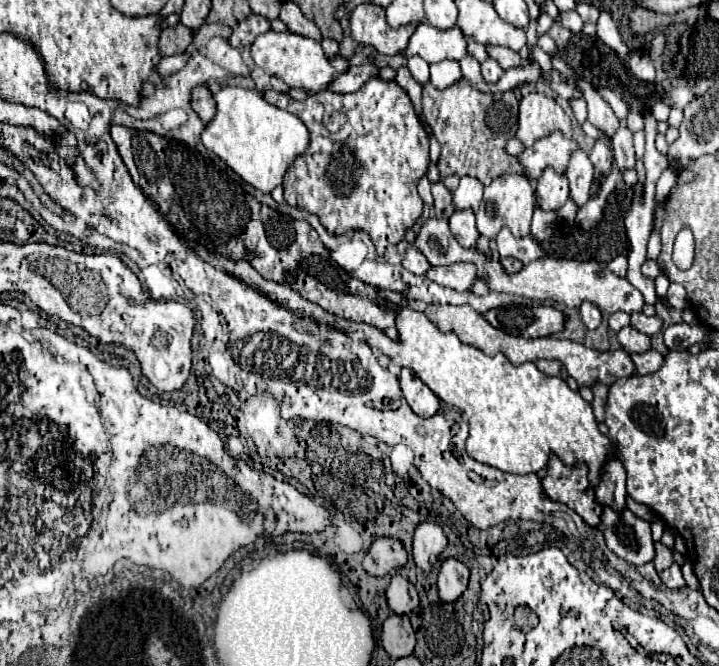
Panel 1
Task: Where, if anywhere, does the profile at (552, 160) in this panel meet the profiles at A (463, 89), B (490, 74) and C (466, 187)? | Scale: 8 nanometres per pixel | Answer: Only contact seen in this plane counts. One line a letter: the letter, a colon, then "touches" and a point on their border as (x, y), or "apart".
A: touches (519, 164)
B: apart
C: apart

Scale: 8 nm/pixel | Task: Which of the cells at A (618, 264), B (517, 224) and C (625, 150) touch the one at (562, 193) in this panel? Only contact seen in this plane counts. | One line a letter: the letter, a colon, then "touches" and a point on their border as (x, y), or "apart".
A: apart
B: touches (534, 197)
C: apart

